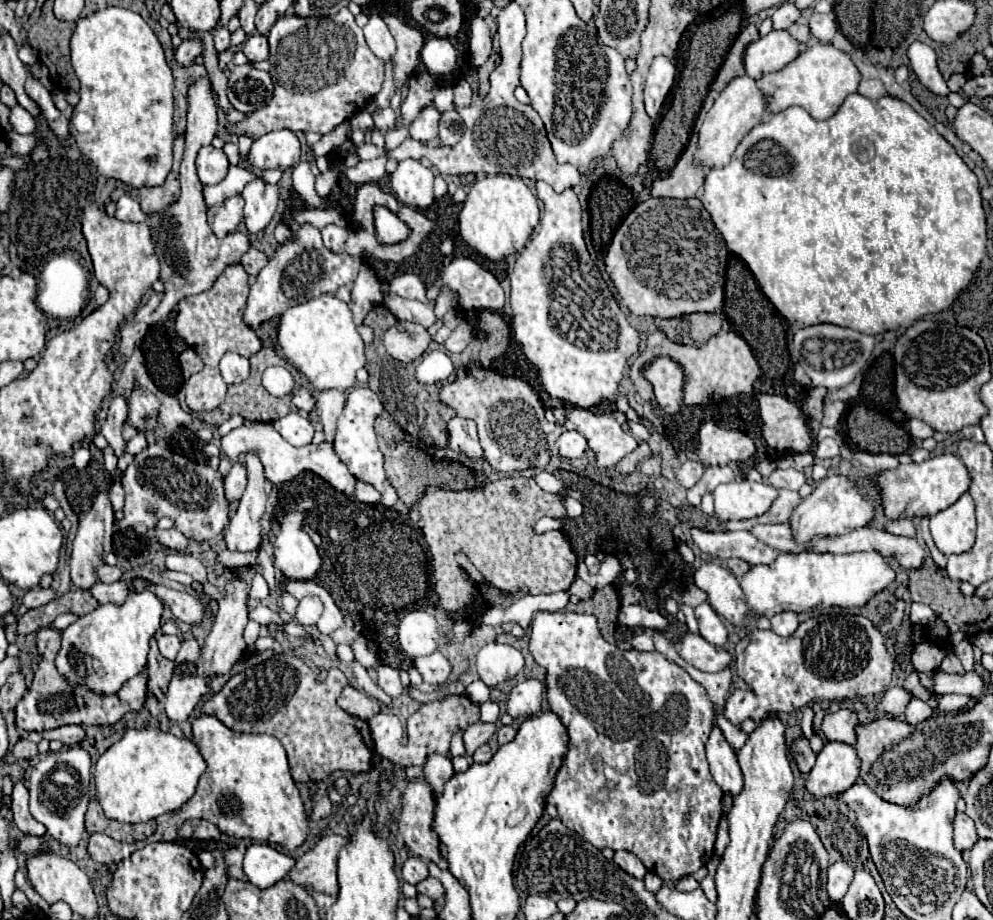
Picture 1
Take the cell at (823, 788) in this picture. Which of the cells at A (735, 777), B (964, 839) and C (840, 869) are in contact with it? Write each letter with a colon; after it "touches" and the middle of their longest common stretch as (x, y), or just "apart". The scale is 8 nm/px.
A: apart
B: apart
C: apart

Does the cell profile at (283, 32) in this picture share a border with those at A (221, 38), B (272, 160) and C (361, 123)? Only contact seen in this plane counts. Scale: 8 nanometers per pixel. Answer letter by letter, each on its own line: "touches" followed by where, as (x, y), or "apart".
A: apart
B: touches (274, 130)
C: touches (357, 113)

